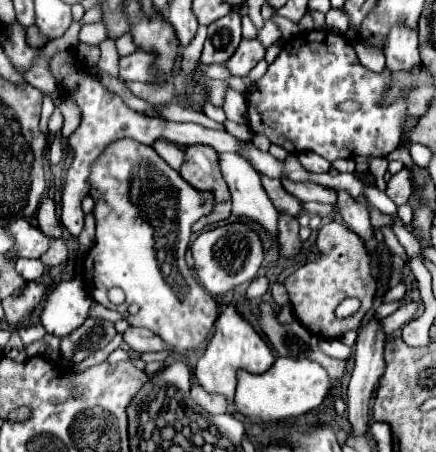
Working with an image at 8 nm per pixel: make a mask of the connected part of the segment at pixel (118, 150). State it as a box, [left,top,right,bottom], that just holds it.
[83,139,219,355]

